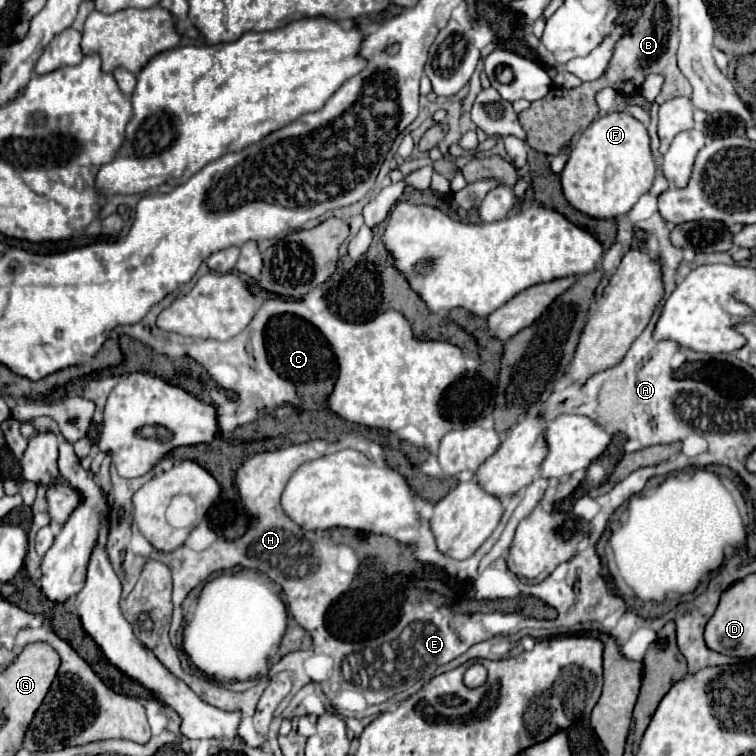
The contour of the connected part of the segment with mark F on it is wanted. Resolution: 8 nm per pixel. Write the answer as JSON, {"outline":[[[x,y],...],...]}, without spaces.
{"outline":[[[608,113],[596,119],[572,147],[560,175],[564,197],[580,213],[594,219],[616,219],[626,215],[636,201],[652,187],[656,163],[650,151],[646,127],[630,113]]]}

